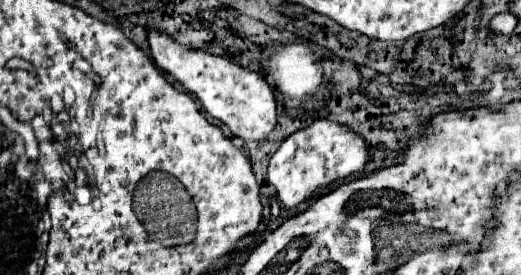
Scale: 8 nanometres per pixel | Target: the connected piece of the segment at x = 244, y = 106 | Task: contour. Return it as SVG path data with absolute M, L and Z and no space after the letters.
M152 31L148 37L154 63L172 75L188 93L198 97L205 111L230 127L236 137L244 141L262 141L276 125L276 99L268 83L252 73L244 71L231 59L222 59L204 51L194 51L190 47L178 45L168 35Z

